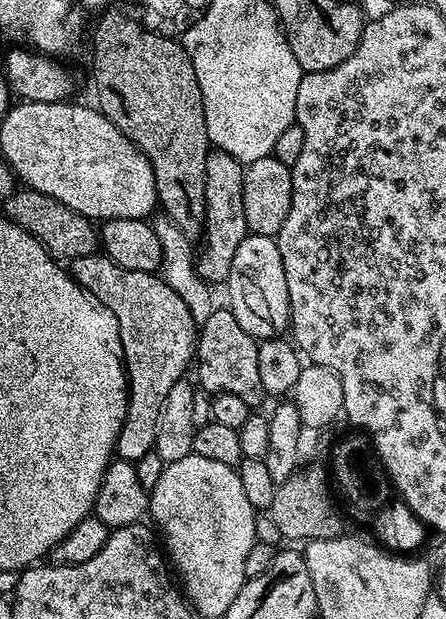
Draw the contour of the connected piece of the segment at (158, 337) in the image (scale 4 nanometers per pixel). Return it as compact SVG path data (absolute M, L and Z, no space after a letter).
M105 253L70 260L69 274L106 310L111 311L113 317L117 317L119 336L123 342L123 362L127 368L129 394L125 421L117 439L115 455L120 459L132 461L140 459L155 447L155 439L159 436L161 409L165 405L165 397L169 397L169 389L173 389L173 385L177 385L177 381L188 374L187 366L192 366L197 346L197 324L189 306L185 305L182 297L162 277L149 271L125 269Z

